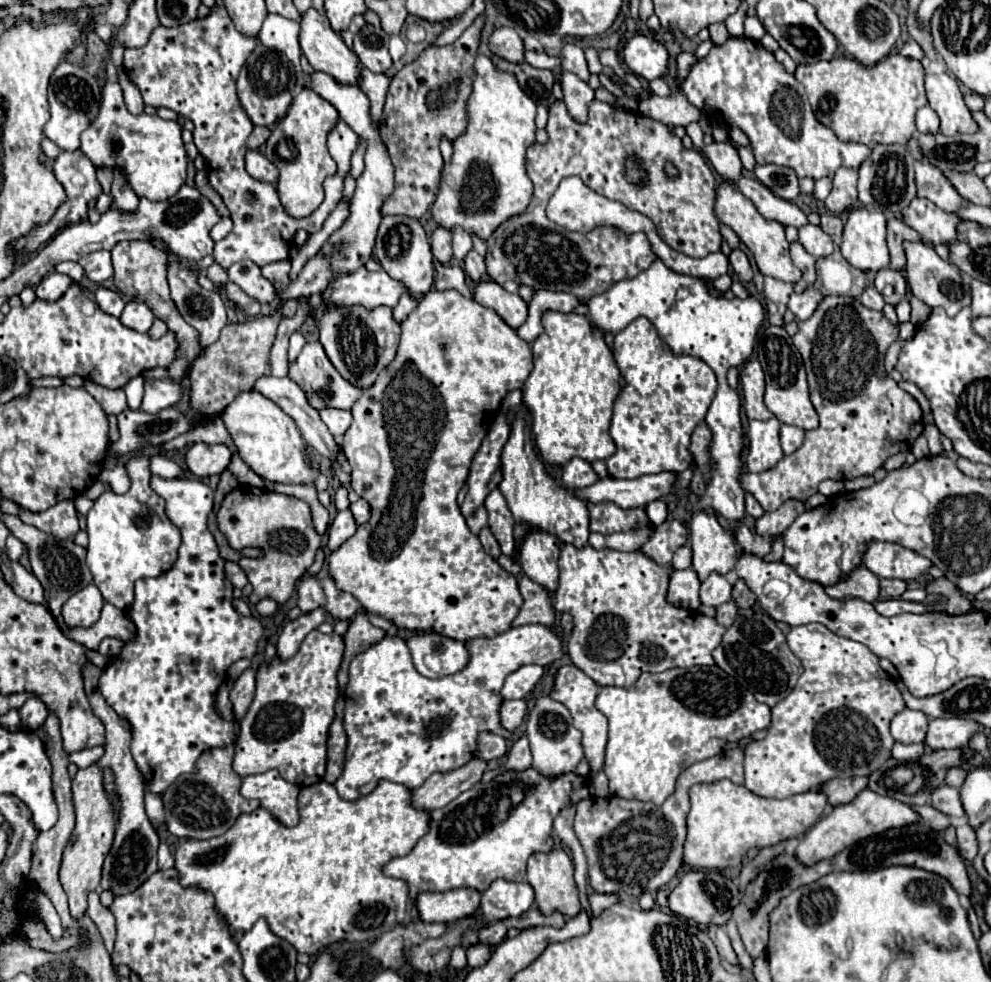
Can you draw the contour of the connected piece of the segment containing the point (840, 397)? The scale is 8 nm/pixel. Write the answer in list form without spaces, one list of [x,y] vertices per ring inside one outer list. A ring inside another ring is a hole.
[[[826,296],[810,320],[798,322],[794,346],[802,354],[810,384],[810,398],[820,416],[820,426],[808,430],[804,444],[790,456],[784,456],[774,468],[762,474],[742,474],[742,488],[750,492],[766,512],[776,510],[786,500],[806,500],[818,492],[822,480],[852,480],[874,474],[882,462],[898,452],[910,450],[914,440],[922,434],[922,410],[912,394],[902,390],[884,368],[884,354],[898,338],[898,326],[892,326],[882,312],[864,308],[858,300],[848,296]]]

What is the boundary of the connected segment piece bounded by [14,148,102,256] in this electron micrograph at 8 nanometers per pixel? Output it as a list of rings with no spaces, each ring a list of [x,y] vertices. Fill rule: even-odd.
[[[80,148],[72,150],[72,152],[62,150],[58,154],[58,158],[54,158],[54,162],[52,162],[52,172],[58,178],[58,182],[64,186],[64,190],[68,194],[68,202],[64,206],[60,206],[56,210],[56,214],[46,224],[34,226],[34,230],[30,230],[30,234],[22,236],[16,242],[16,246],[14,246],[14,254],[16,256],[28,256],[28,254],[36,252],[40,246],[44,246],[52,236],[56,236],[66,226],[72,226],[72,224],[78,224],[78,222],[86,220],[86,202],[92,200],[92,198],[98,198],[98,194],[102,194],[102,186],[96,180],[96,168],[94,168],[90,158],[86,158],[86,154]]]

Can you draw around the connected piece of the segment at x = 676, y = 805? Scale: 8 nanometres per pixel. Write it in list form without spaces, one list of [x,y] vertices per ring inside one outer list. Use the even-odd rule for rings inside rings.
[[[732,748],[726,754],[718,754],[714,758],[696,762],[682,770],[676,780],[676,790],[666,798],[662,806],[654,806],[652,802],[638,802],[638,800],[624,800],[618,796],[610,798],[588,798],[578,802],[576,818],[574,818],[574,832],[584,848],[588,858],[588,880],[590,886],[600,894],[628,894],[638,898],[642,892],[658,892],[682,866],[682,848],[686,838],[686,814],[688,814],[688,788],[694,784],[710,784],[722,778],[732,780],[734,784],[744,784],[742,774],[742,760],[744,752],[740,748]]]

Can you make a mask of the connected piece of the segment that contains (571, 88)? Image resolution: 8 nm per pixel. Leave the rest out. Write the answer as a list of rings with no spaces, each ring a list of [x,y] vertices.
[[[560,68],[560,86],[564,92],[568,114],[576,122],[586,122],[588,106],[594,100],[594,90],[586,82],[582,82],[576,74],[570,74],[568,70],[562,70],[562,68]]]

